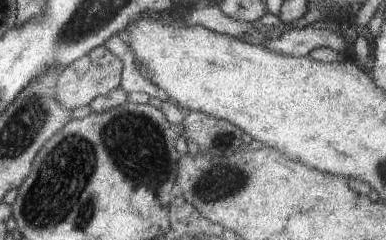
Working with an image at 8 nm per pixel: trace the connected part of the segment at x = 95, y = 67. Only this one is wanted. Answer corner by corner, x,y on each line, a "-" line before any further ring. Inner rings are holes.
106,45
96,47
81,59
69,64
59,71
55,89
55,99
69,112
77,108
89,106
99,96
106,96
110,91
120,87
122,80
123,62
109,52

